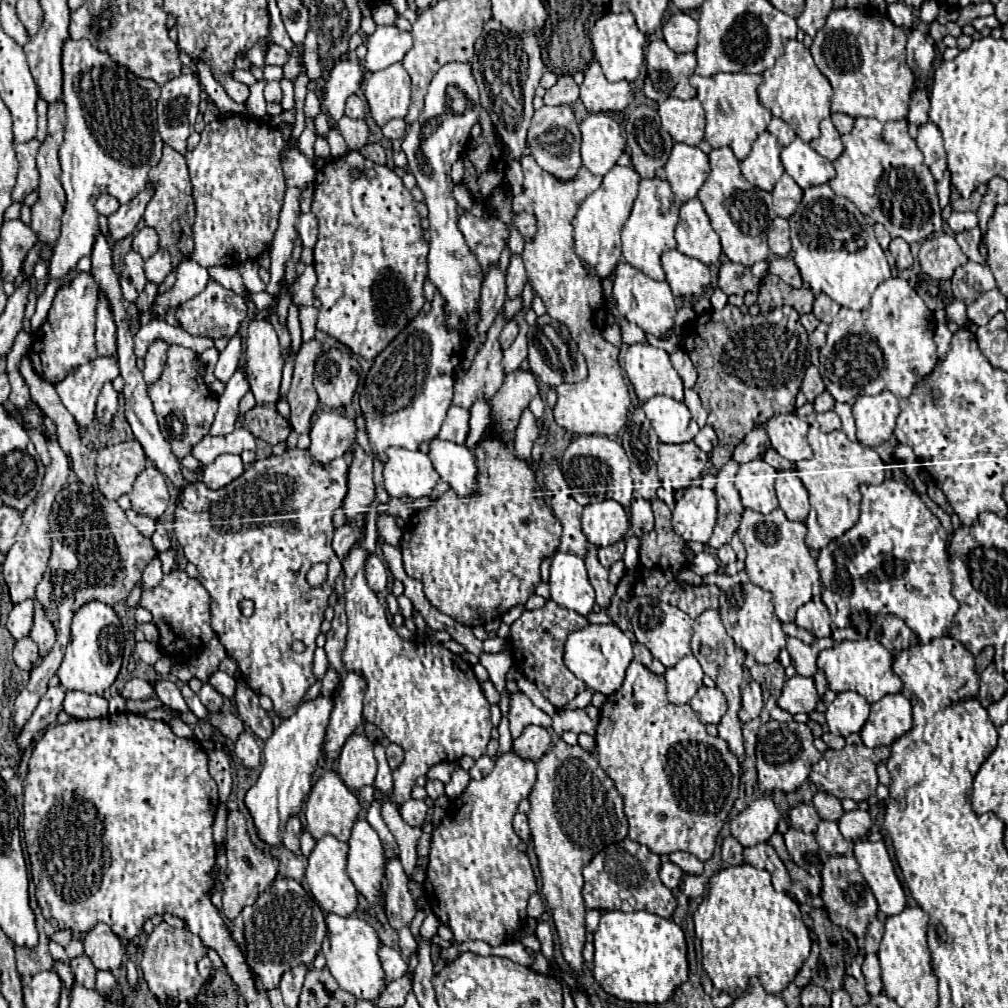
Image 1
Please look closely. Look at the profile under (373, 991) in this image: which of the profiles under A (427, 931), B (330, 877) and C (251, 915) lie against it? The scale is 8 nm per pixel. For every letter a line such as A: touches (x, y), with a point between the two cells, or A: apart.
A: apart
B: touches (339, 915)
C: touches (325, 932)

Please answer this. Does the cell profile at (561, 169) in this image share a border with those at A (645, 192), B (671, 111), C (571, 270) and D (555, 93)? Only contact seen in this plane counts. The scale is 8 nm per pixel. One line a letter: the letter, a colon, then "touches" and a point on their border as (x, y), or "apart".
A: apart
B: apart
C: touches (552, 173)
D: touches (559, 105)

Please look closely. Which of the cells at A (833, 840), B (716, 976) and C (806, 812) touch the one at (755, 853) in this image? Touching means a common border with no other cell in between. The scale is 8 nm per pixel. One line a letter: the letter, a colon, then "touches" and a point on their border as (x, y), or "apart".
A: apart
B: touches (759, 869)
C: apart

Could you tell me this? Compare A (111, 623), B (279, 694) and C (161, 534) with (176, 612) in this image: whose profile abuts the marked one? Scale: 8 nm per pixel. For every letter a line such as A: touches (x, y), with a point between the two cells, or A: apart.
A: apart
B: touches (209, 604)
C: apart

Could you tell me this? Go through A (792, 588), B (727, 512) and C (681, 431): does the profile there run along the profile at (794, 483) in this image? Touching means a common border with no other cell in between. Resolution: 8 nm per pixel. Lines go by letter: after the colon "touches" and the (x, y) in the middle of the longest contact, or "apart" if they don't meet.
A: touches (788, 517)
B: apart
C: apart

